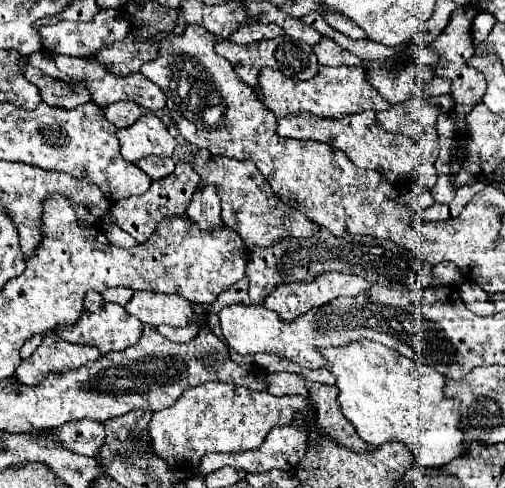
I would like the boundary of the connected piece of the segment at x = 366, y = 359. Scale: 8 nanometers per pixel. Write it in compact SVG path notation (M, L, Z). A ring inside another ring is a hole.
M371 339L353 341L341 347L319 349L319 353L327 359L327 369L337 379L335 385L341 391L337 401L341 405L343 415L353 423L353 427L357 429L359 437L365 443L377 447L381 443L397 439L411 449L415 463L425 467L439 467L463 455L465 437L459 427L459 401L445 397L443 393L445 377L435 373L431 365L425 365L425 367L417 365L415 361L403 357L399 351Z

